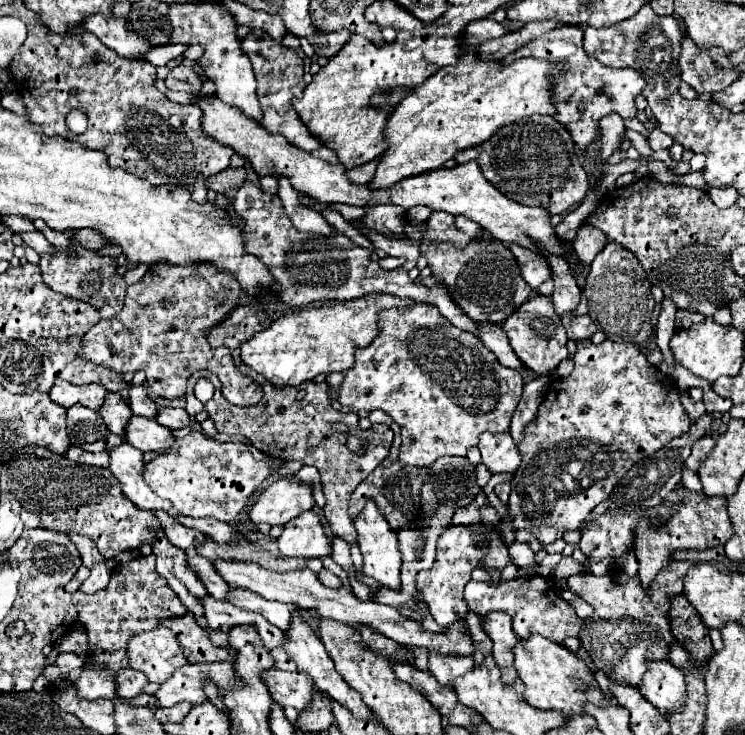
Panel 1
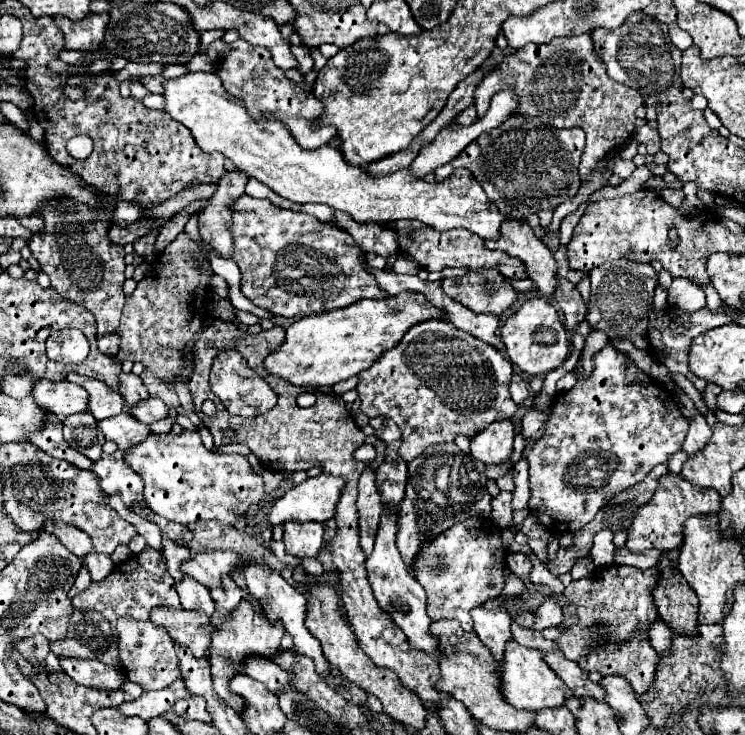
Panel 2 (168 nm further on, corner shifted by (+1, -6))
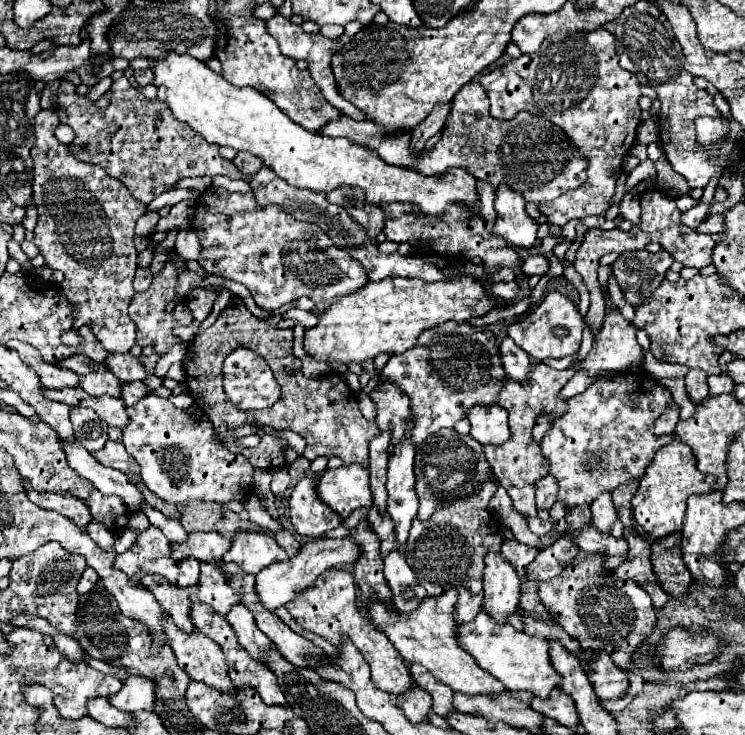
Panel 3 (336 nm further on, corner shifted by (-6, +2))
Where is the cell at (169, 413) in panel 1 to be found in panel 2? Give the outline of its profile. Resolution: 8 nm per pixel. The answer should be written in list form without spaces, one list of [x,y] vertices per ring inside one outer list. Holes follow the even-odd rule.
[[[151,398],[149,402],[143,402],[141,406],[133,406],[133,410],[129,410],[129,412],[133,416],[137,416],[145,424],[153,424],[157,420],[169,418],[169,408],[161,400],[157,400],[157,398]]]

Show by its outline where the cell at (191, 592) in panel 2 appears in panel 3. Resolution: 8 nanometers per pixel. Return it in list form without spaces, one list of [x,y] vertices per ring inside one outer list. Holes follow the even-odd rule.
[[[188,556],[188,558],[182,558],[182,560],[178,562],[178,566],[180,566],[180,576],[178,576],[176,584],[178,584],[180,588],[196,586],[196,578],[200,576],[200,562],[198,562],[196,558]]]

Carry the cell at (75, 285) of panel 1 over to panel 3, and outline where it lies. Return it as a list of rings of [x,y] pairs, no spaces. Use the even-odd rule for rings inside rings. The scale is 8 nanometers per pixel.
[[[42,110],[36,116],[36,140],[32,146],[34,160],[34,186],[32,200],[38,208],[38,224],[34,228],[34,244],[40,248],[40,254],[46,258],[46,266],[60,270],[64,274],[62,292],[72,306],[74,326],[92,326],[94,336],[102,342],[108,352],[130,352],[136,342],[136,328],[128,316],[128,304],[134,296],[132,280],[136,272],[138,252],[134,248],[134,226],[140,216],[146,214],[146,204],[132,198],[128,188],[116,178],[110,178],[100,166],[80,162],[66,144],[58,142],[54,136],[60,118],[54,110]]]

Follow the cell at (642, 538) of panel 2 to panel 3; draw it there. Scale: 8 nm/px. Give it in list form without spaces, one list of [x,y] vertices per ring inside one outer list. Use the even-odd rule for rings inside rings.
[[[674,438],[668,446],[660,448],[648,466],[646,474],[640,480],[640,486],[632,498],[632,516],[642,532],[642,536],[648,542],[654,542],[656,538],[664,538],[672,532],[678,532],[682,528],[682,520],[686,514],[686,500],[690,494],[708,494],[714,490],[716,478],[702,474],[696,468],[694,454],[690,446],[686,446],[682,440]]]

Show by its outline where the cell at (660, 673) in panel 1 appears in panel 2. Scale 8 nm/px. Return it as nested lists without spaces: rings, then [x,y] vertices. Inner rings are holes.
[[[649,636],[633,638],[621,650],[605,650],[581,658],[579,666],[587,672],[599,672],[601,676],[623,676],[637,696],[645,694],[655,680],[659,654],[649,644]]]

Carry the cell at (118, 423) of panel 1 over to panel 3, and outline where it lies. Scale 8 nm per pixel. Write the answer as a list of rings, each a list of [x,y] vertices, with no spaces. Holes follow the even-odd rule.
[[[74,354],[70,358],[64,358],[60,366],[76,372],[80,378],[80,388],[86,390],[90,396],[102,396],[102,394],[110,394],[114,398],[120,396],[120,380],[112,378],[106,366],[92,362],[88,356]]]

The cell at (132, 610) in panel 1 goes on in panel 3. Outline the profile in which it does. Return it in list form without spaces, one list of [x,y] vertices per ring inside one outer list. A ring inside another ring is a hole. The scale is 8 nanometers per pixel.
[[[148,526],[144,532],[138,532],[138,538],[130,550],[118,554],[116,568],[124,570],[132,582],[142,582],[144,574],[158,574],[176,584],[180,568],[170,556],[168,538],[156,528]]]

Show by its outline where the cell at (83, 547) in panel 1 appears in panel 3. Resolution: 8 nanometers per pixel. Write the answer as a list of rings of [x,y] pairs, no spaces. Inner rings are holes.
[[[24,482],[24,488],[26,488],[26,492],[28,492],[30,502],[34,502],[36,506],[40,506],[40,508],[44,508],[44,510],[60,512],[62,516],[70,518],[70,520],[76,522],[78,526],[84,526],[84,528],[86,528],[88,522],[92,520],[92,516],[90,516],[90,512],[88,512],[88,506],[86,506],[80,498],[76,498],[76,496],[72,496],[72,494],[68,494],[68,492],[64,492],[64,494],[38,492],[38,490],[32,488],[30,482]]]

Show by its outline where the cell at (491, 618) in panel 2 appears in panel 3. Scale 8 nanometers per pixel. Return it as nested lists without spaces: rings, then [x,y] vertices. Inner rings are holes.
[[[488,550],[484,562],[484,610],[496,622],[506,622],[518,610],[520,578],[512,564],[496,550]]]

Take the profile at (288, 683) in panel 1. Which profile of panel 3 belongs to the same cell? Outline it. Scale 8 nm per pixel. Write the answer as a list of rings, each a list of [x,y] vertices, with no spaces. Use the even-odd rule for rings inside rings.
[[[236,604],[232,606],[232,610],[224,616],[226,622],[232,626],[234,634],[238,636],[240,646],[254,658],[260,662],[260,656],[266,650],[272,650],[272,642],[268,642],[268,638],[264,638],[264,634],[260,634],[256,622],[254,622],[254,614],[244,606],[244,604]]]

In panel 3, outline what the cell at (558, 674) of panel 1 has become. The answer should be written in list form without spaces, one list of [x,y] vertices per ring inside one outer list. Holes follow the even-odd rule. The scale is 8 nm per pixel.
[[[484,610],[468,624],[458,624],[456,628],[458,646],[464,648],[476,664],[498,678],[506,690],[528,690],[538,698],[546,698],[552,688],[558,686],[560,676],[552,670],[552,662],[548,658],[548,640],[542,636],[528,636],[524,632],[514,630],[510,624],[498,624]]]

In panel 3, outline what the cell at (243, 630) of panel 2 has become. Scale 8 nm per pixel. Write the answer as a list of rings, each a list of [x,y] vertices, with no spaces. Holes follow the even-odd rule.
[[[312,538],[306,540],[298,554],[286,562],[274,562],[272,566],[266,566],[264,570],[260,570],[260,574],[256,574],[256,592],[260,596],[260,602],[268,608],[268,610],[276,610],[284,604],[288,604],[302,588],[310,586],[318,574],[322,574],[328,568],[334,568],[338,564],[354,564],[360,558],[360,548],[356,542],[352,542],[352,538],[340,538],[340,540],[330,540],[330,538]]]

